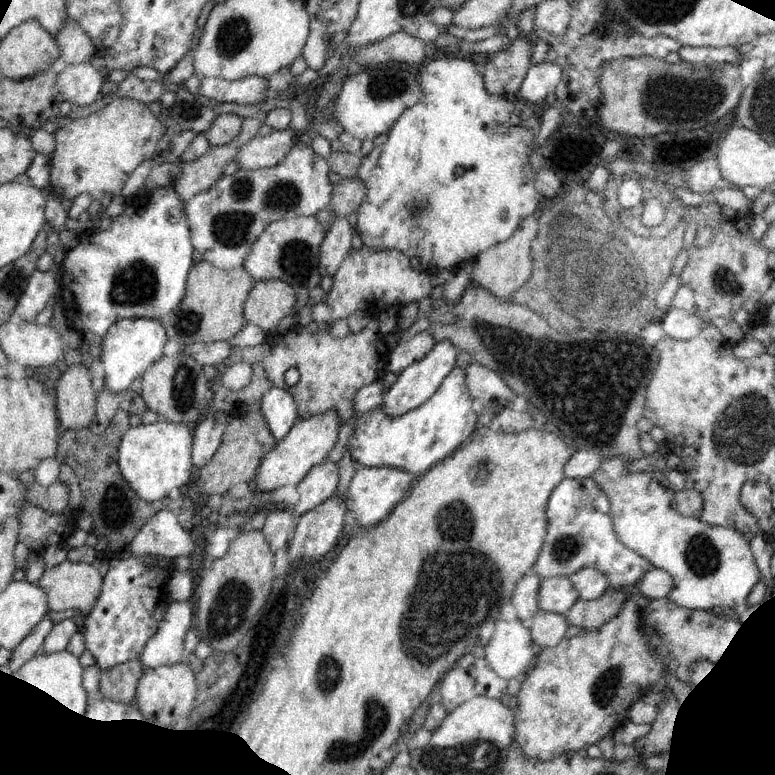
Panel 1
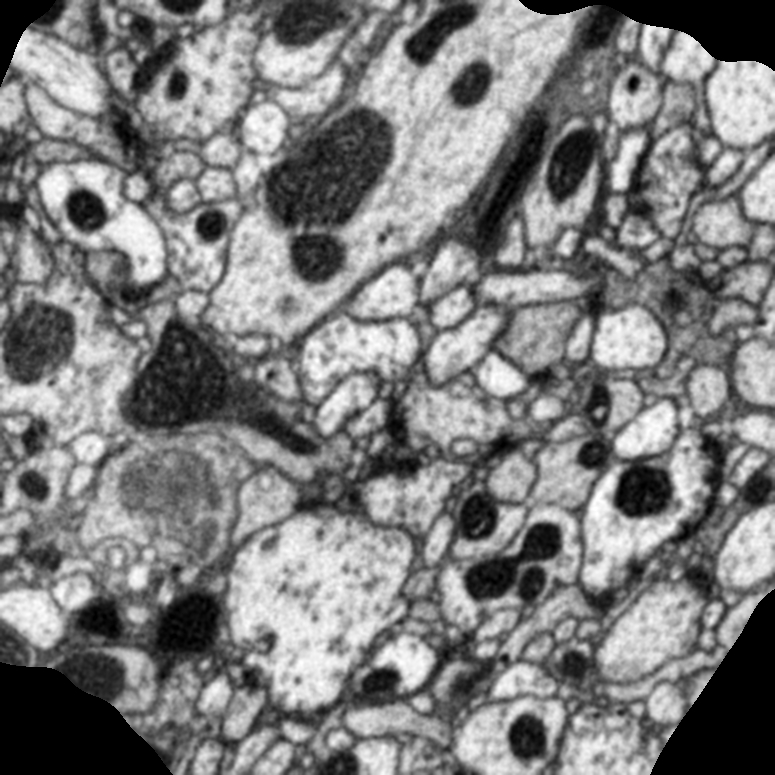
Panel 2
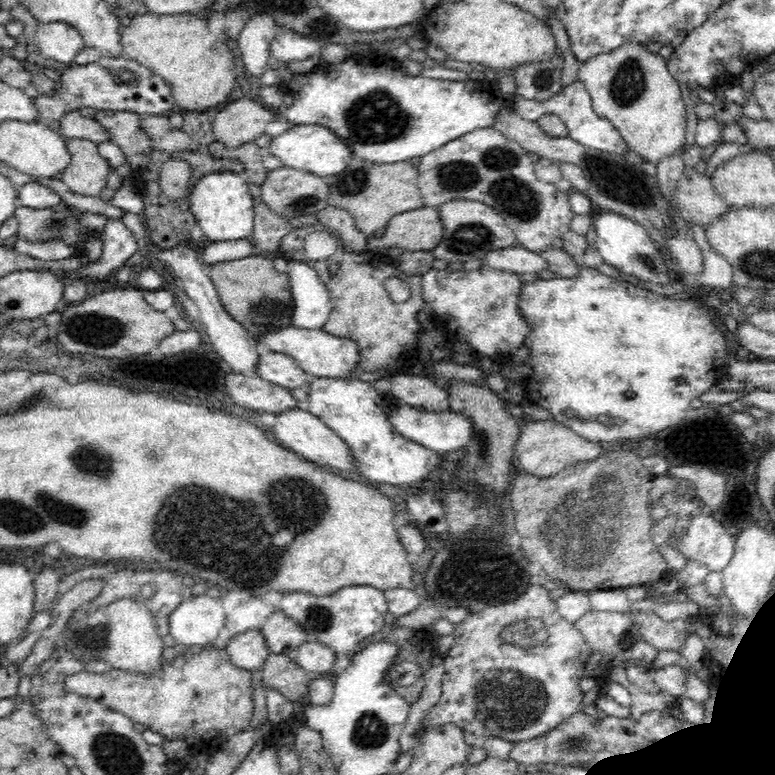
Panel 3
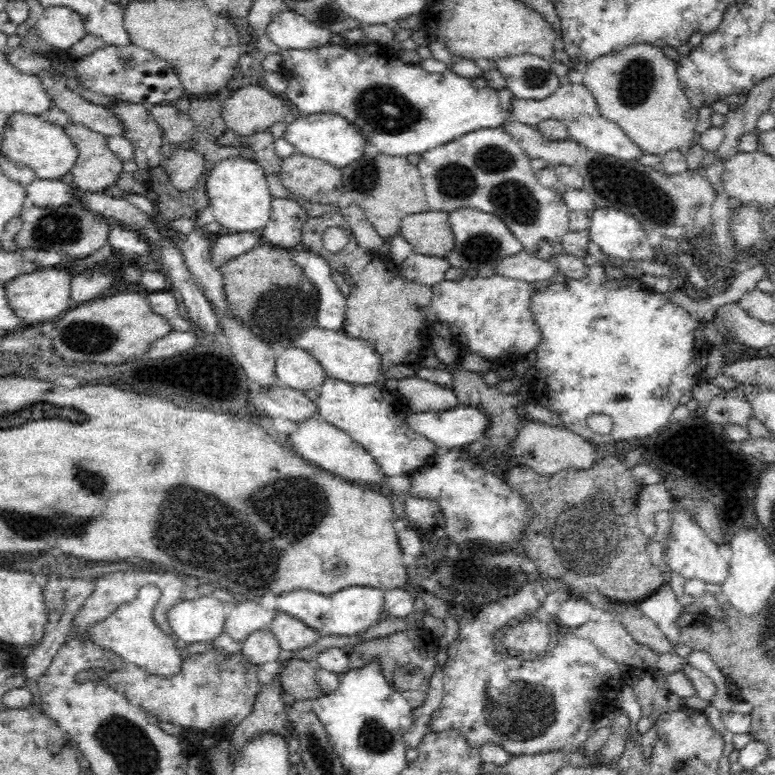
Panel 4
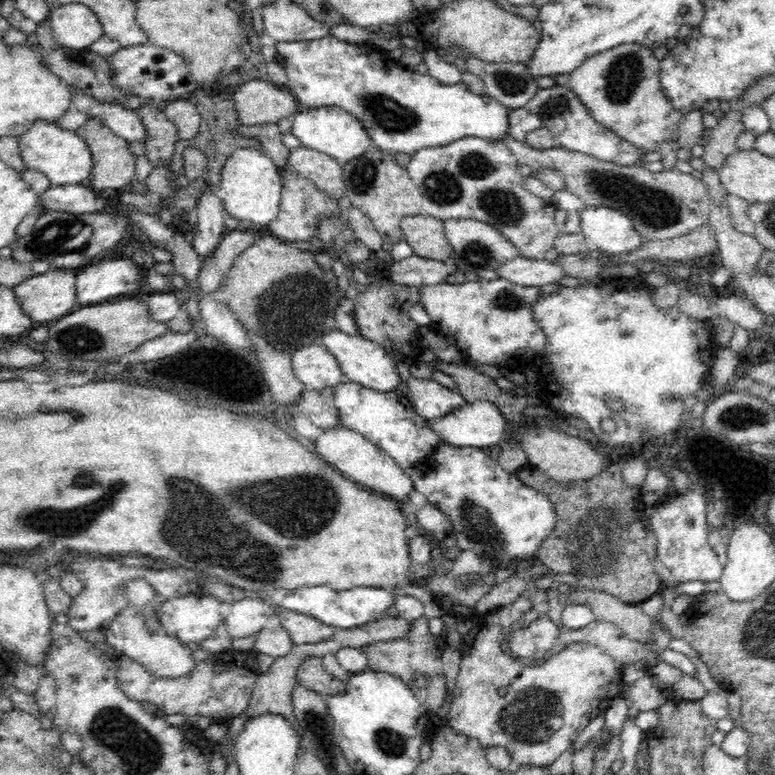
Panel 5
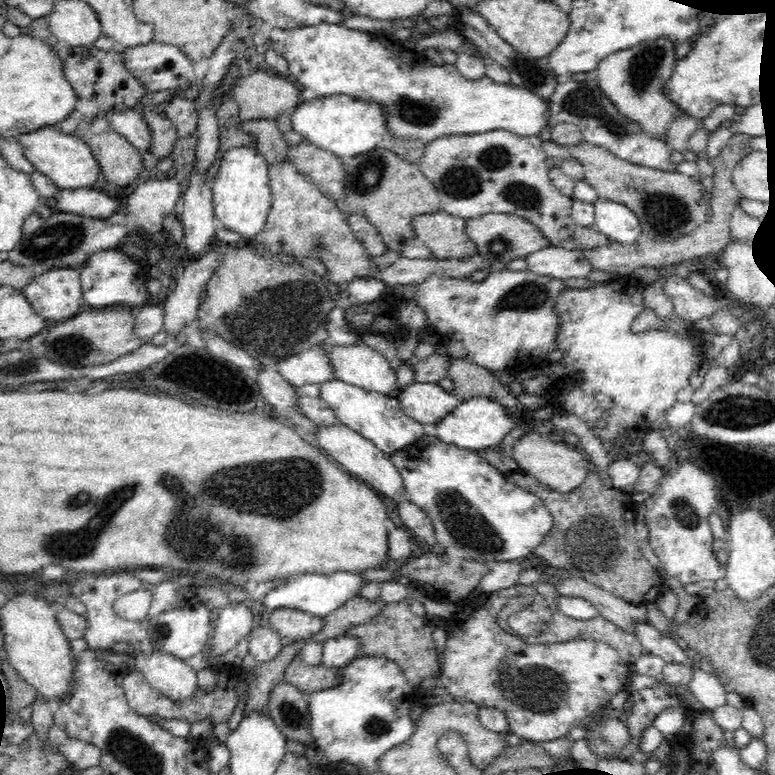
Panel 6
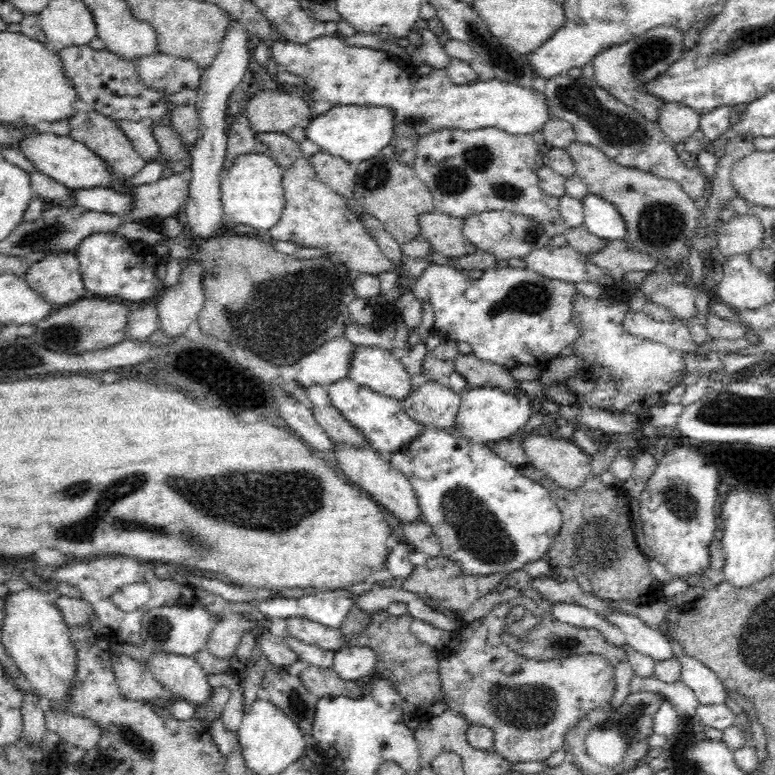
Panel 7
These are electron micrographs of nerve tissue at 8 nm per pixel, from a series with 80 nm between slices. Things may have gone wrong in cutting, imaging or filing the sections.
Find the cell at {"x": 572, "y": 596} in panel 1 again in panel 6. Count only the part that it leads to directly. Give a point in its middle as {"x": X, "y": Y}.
{"x": 293, "y": 627}

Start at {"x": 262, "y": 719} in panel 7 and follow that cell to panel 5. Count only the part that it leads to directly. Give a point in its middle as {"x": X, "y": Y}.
{"x": 267, "y": 750}

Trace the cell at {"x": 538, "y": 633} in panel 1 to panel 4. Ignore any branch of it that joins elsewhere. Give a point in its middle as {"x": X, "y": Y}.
{"x": 261, "y": 648}

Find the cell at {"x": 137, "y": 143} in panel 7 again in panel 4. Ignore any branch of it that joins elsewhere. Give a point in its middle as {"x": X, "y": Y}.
{"x": 97, "y": 118}

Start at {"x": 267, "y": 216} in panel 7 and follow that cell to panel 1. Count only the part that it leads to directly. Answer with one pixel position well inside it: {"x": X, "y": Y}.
{"x": 153, "y": 460}

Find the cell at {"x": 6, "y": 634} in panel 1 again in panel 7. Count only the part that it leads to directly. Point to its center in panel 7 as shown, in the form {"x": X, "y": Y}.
{"x": 62, "y": 158}

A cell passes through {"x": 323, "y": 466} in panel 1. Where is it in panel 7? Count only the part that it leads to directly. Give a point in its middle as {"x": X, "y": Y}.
{"x": 323, "y": 367}

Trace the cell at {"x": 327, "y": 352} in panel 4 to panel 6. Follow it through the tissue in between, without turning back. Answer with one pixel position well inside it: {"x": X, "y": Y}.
{"x": 358, "y": 365}

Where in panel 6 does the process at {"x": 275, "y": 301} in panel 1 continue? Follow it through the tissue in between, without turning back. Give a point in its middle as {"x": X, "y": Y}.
{"x": 444, "y": 234}

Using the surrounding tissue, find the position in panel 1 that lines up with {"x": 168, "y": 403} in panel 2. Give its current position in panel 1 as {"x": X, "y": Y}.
{"x": 604, "y": 364}

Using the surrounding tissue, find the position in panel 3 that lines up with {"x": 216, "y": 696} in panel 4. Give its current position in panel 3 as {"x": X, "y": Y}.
{"x": 207, "y": 703}

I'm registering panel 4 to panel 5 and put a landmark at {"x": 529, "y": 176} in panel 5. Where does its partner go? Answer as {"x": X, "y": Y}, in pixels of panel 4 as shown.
{"x": 543, "y": 168}

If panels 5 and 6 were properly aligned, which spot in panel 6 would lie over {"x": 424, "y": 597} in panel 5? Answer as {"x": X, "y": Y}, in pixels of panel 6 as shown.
{"x": 408, "y": 581}

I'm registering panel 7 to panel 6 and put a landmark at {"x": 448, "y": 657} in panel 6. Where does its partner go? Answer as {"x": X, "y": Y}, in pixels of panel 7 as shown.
{"x": 445, "y": 677}

